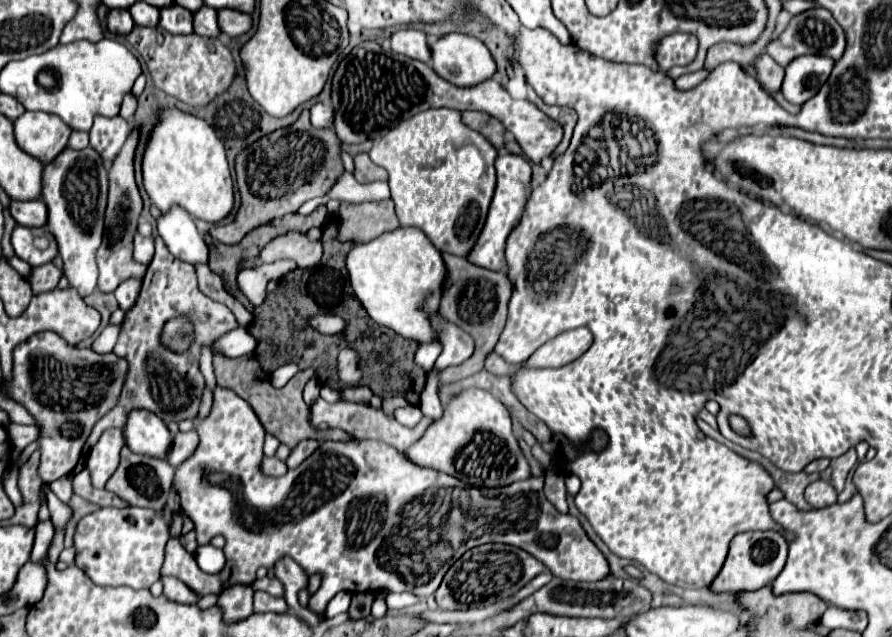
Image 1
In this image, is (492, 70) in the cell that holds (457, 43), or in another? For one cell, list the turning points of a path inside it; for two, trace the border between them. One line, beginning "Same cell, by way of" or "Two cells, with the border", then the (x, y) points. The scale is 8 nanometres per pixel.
Same cell, by way of (475, 52)

